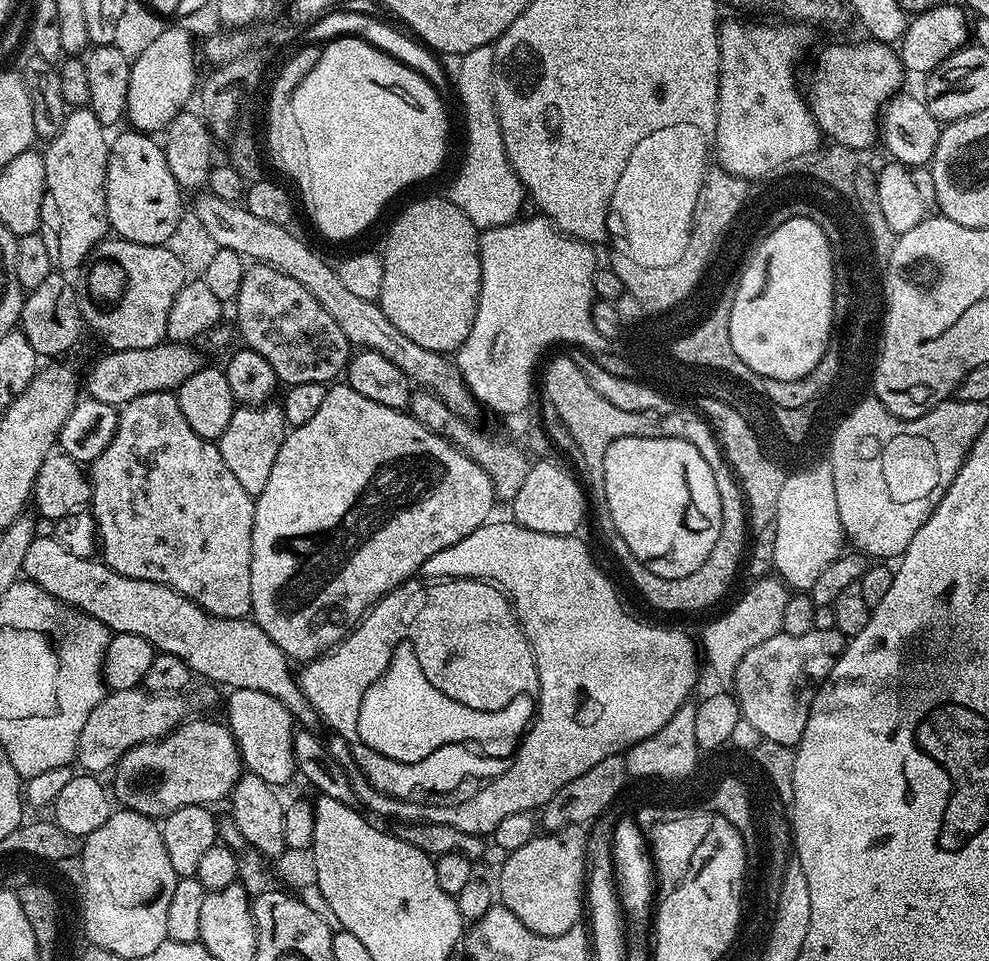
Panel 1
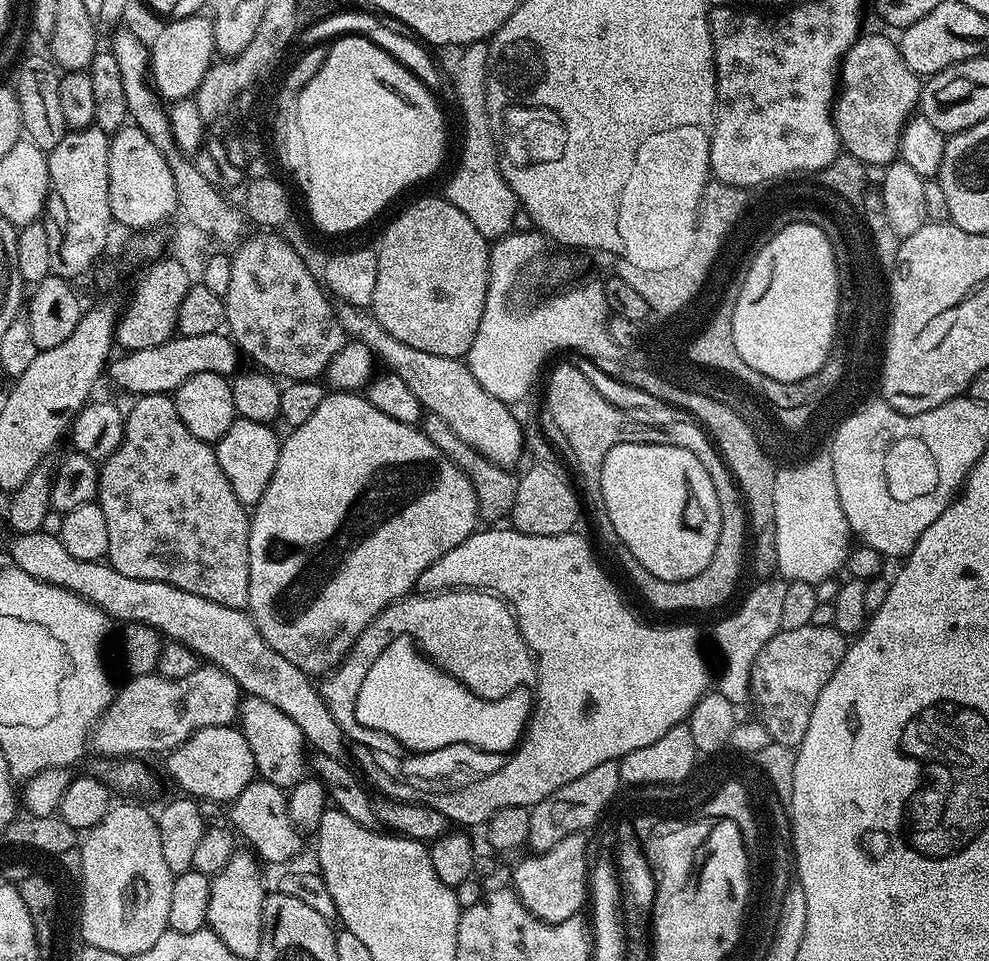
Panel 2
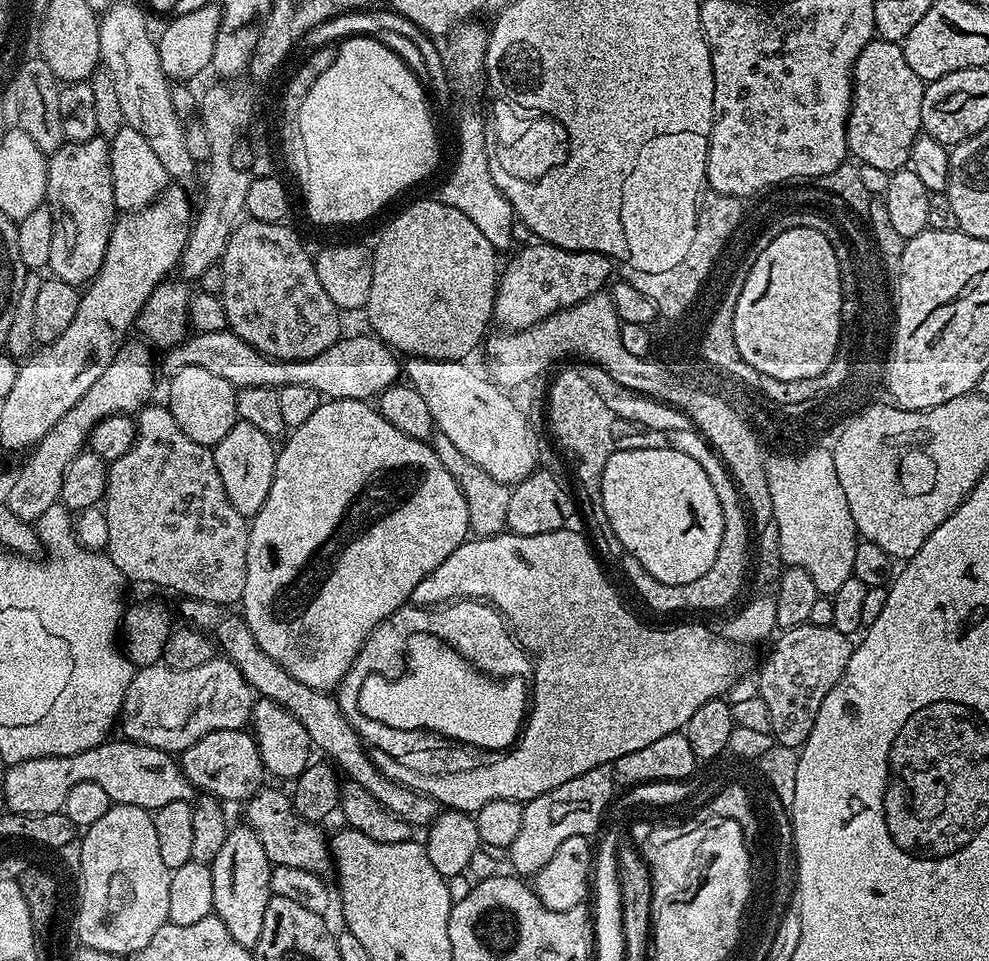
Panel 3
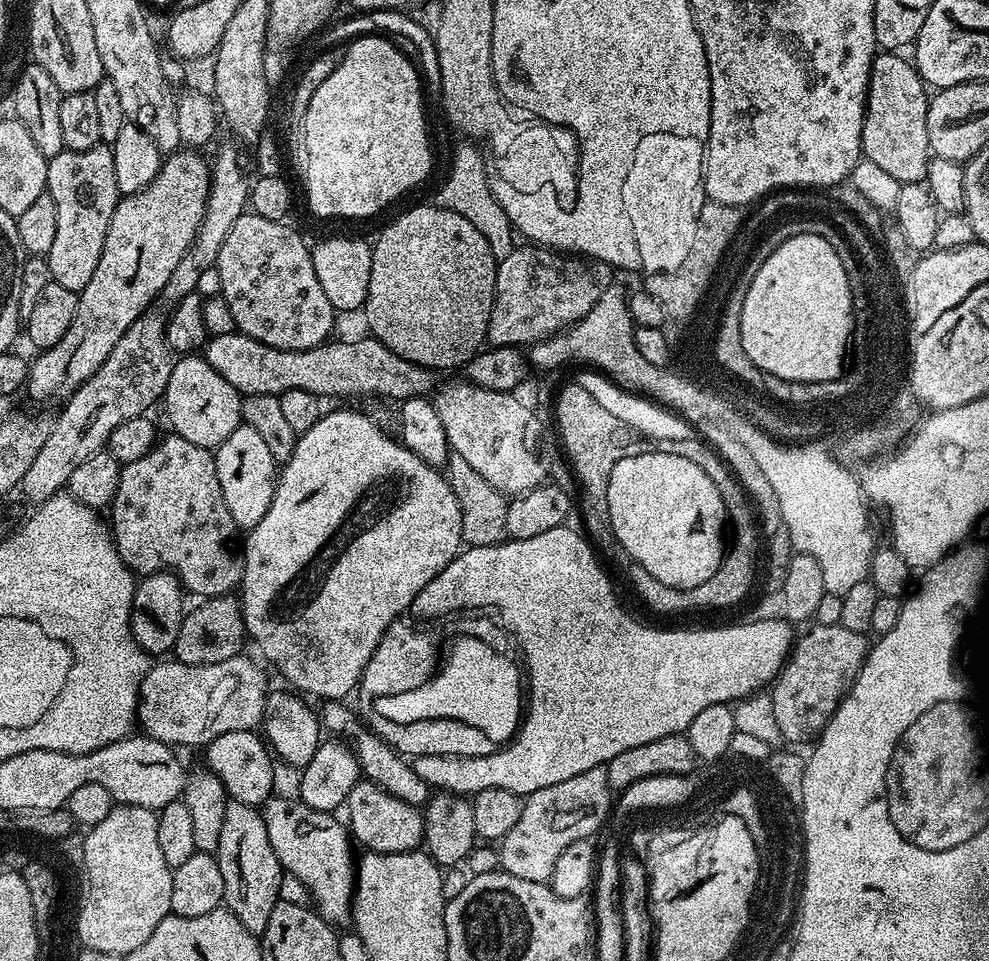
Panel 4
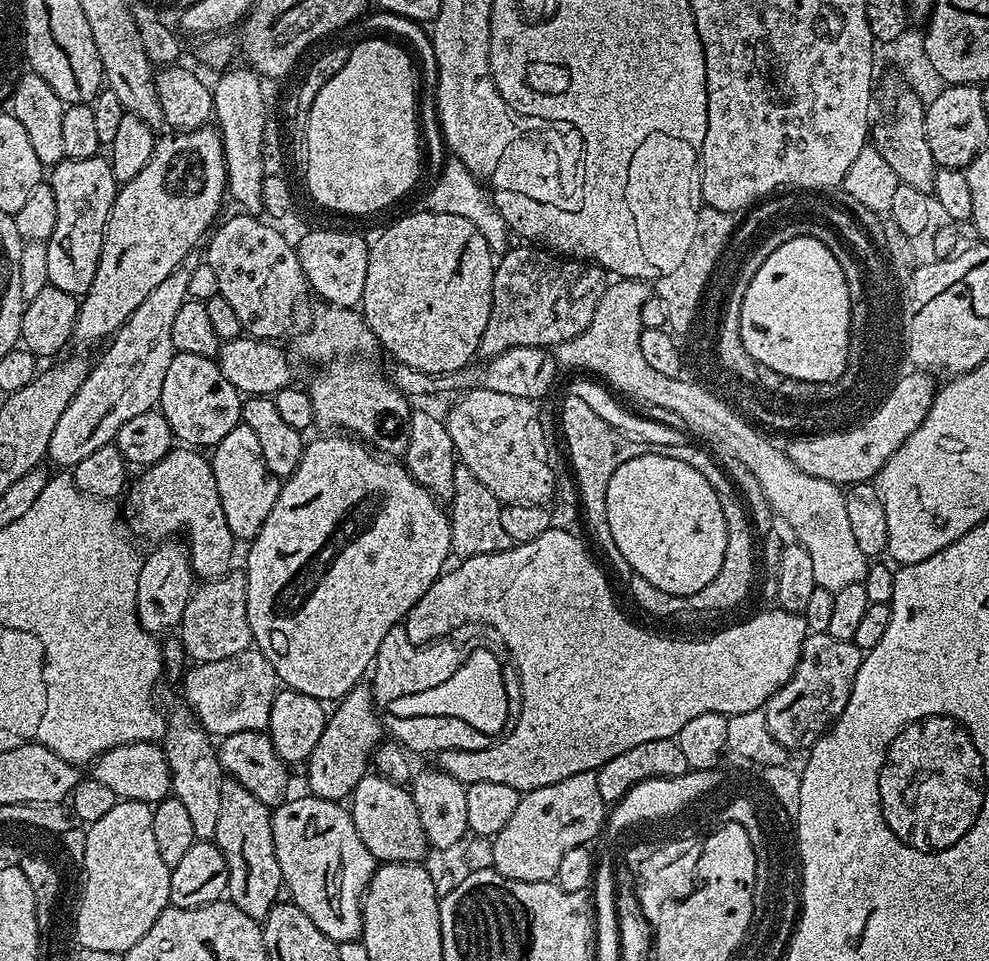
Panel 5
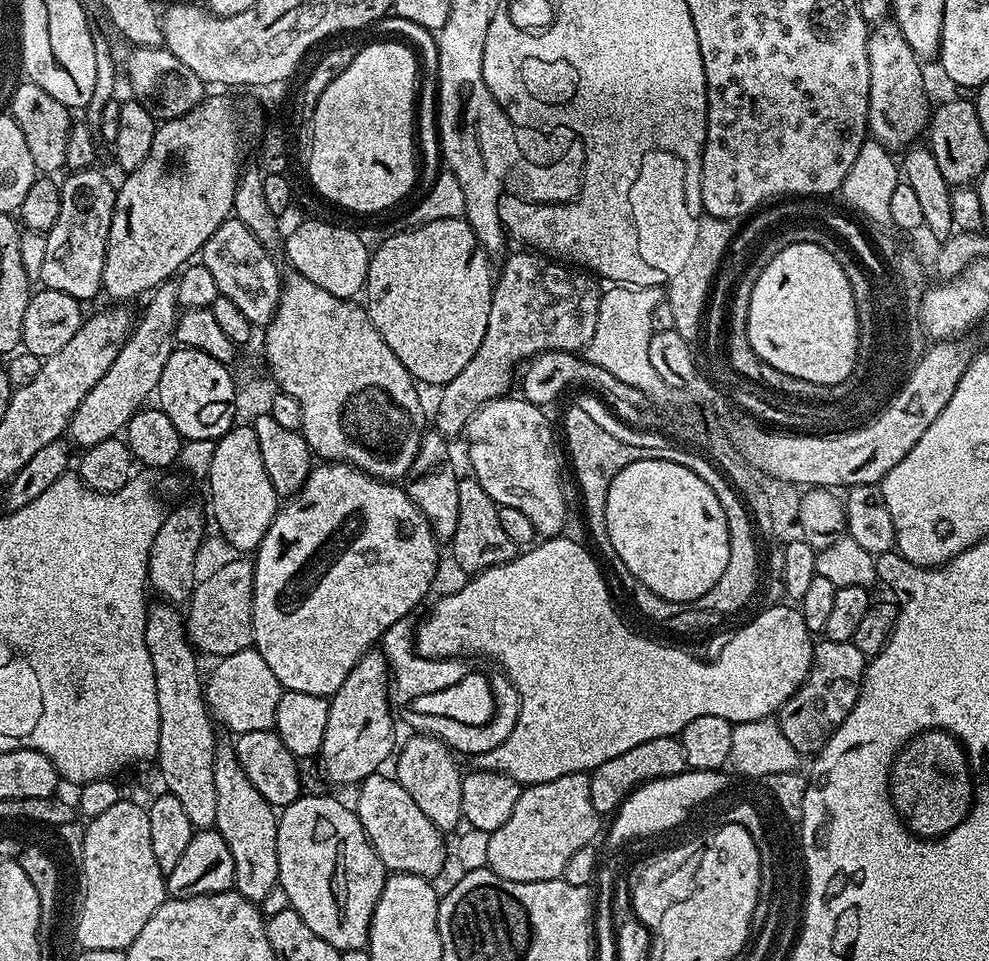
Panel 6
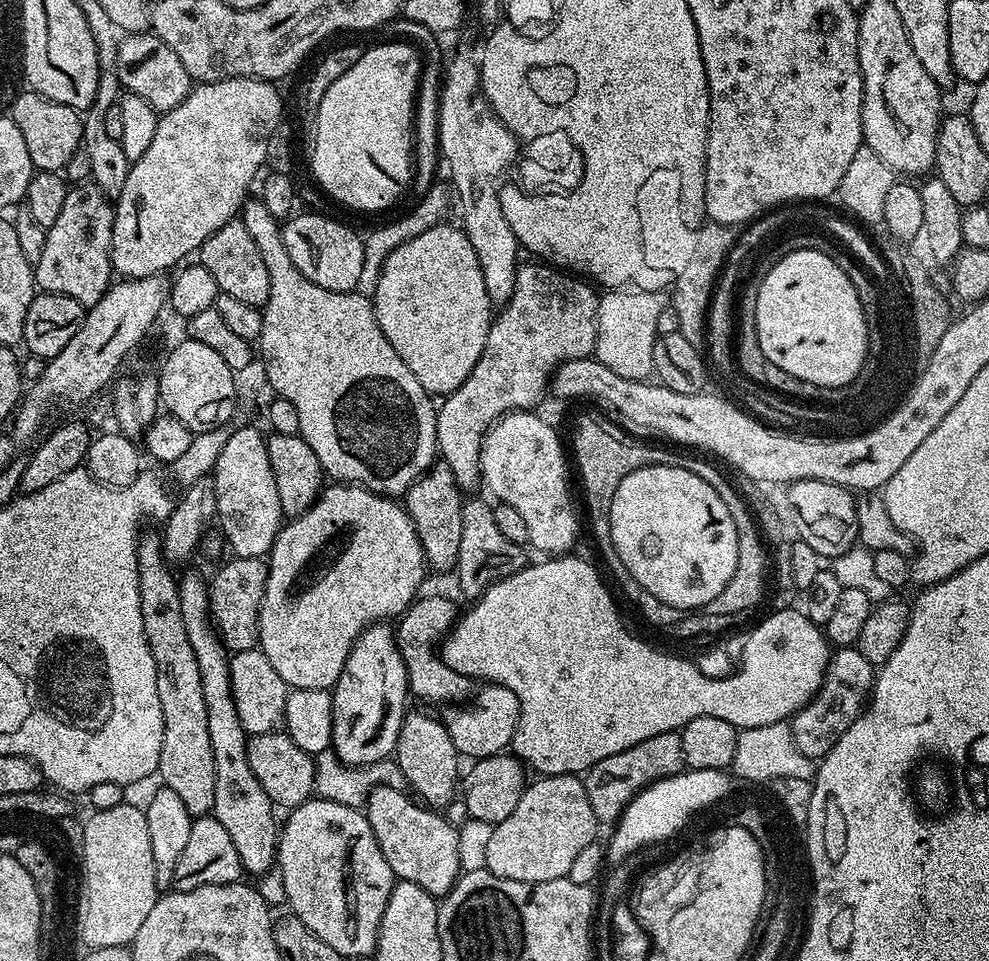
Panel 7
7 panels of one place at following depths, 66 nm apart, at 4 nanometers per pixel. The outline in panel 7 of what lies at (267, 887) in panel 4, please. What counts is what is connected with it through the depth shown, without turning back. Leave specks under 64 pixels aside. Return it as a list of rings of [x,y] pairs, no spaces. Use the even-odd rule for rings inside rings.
[[[188,572],[179,577],[180,597],[182,598],[182,619],[186,621],[186,634],[190,637],[190,646],[194,646],[194,658],[198,658],[198,674],[202,674],[202,694],[206,698],[206,722],[210,722],[210,746],[214,746],[214,806],[211,815],[222,822],[223,828],[229,832],[234,846],[238,849],[241,869],[253,878],[259,878],[273,867],[278,856],[278,820],[272,799],[262,790],[262,782],[254,778],[254,770],[250,770],[250,758],[246,758],[249,735],[244,731],[242,722],[238,722],[238,710],[234,706],[234,694],[230,686],[230,653],[220,641],[212,618],[208,614],[208,585],[196,572]]]

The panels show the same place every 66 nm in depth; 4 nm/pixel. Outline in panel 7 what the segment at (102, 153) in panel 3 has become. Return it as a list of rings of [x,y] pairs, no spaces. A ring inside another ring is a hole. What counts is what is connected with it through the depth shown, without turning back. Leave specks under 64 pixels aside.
[[[93,182],[72,184],[54,226],[47,228],[41,257],[34,264],[40,292],[53,292],[91,306],[105,296],[114,280],[112,218],[114,204]]]

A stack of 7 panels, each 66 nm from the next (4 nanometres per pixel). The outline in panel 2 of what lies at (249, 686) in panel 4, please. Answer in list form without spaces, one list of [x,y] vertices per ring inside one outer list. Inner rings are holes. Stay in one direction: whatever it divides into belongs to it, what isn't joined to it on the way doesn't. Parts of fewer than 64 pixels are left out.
[[[197,666],[186,678],[167,680],[159,674],[151,676],[132,676],[124,689],[112,697],[110,706],[96,721],[90,737],[91,751],[96,751],[100,758],[143,757],[143,752],[161,752],[167,754],[179,748],[186,738],[206,726],[232,724],[239,717],[242,693],[239,686],[219,668]]]

